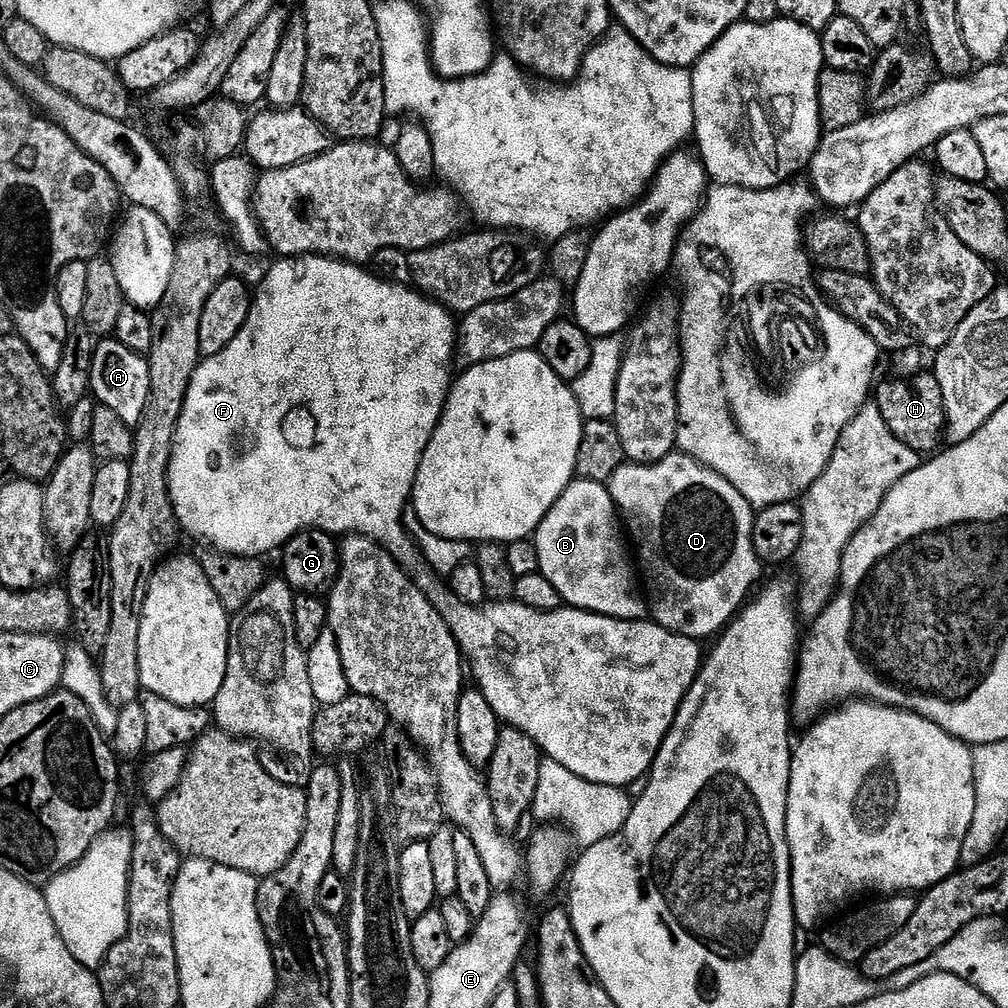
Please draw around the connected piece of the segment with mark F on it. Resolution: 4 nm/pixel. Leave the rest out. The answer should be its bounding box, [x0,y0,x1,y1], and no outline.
[168,256,458,589]

